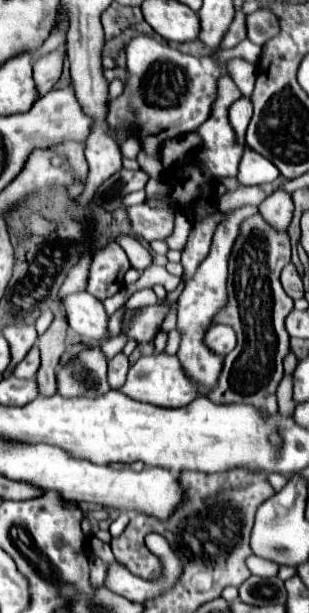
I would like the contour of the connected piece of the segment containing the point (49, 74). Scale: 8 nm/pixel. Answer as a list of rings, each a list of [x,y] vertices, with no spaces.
[[[60,46],[56,52],[48,56],[42,56],[34,64],[34,80],[36,80],[40,96],[48,94],[54,88],[54,84],[60,80],[62,66],[64,66],[64,46]]]

